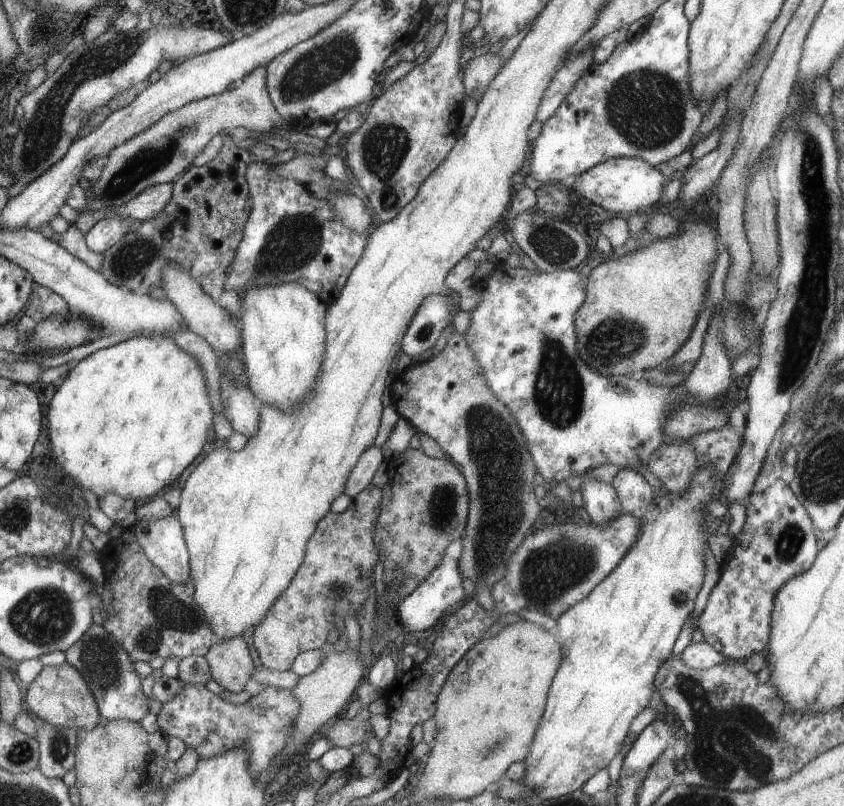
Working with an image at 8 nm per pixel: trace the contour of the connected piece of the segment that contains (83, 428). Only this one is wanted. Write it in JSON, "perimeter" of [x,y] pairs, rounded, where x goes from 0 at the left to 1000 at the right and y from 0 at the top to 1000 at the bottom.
{"perimeter":[[[191,414],[181,418],[160,417],[137,429],[115,434],[96,448],[91,448],[90,454],[79,462],[75,474],[65,484],[57,502],[56,519],[62,568],[78,591],[88,596],[90,602],[97,603],[100,610],[110,610],[117,619],[128,612],[135,612],[145,618],[156,619],[162,624],[171,618],[178,619],[178,615],[182,615],[192,605],[206,600],[206,596],[218,586],[218,581],[225,578],[235,568],[235,563],[239,561],[244,541],[246,541],[246,531],[252,527],[251,505],[237,453],[229,442],[218,437],[204,422]]]}

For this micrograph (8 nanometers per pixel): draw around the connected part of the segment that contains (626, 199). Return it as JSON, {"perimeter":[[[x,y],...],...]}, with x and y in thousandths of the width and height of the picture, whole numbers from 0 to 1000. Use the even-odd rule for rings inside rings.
{"perimeter":[[[735,195],[722,196],[700,210],[682,217],[673,225],[678,238],[692,243],[697,251],[712,256],[716,261],[725,263],[754,264],[756,259],[764,261],[782,248],[784,232],[796,222],[784,216],[765,200]]]}

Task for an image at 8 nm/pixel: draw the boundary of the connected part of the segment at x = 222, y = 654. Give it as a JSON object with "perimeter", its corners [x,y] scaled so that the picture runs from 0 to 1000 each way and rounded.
{"perimeter":[[[289,790],[255,795],[243,818],[250,826],[250,837],[270,860],[301,856],[299,836],[301,821]]]}

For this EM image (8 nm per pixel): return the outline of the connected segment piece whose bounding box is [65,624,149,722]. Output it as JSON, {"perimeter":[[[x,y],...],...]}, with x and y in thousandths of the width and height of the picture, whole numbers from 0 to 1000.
{"perimeter":[[[110,774],[103,787],[77,809],[77,815],[111,859],[121,891],[166,896],[177,885],[177,866],[168,857],[168,841],[161,834],[160,820],[121,775]]]}

